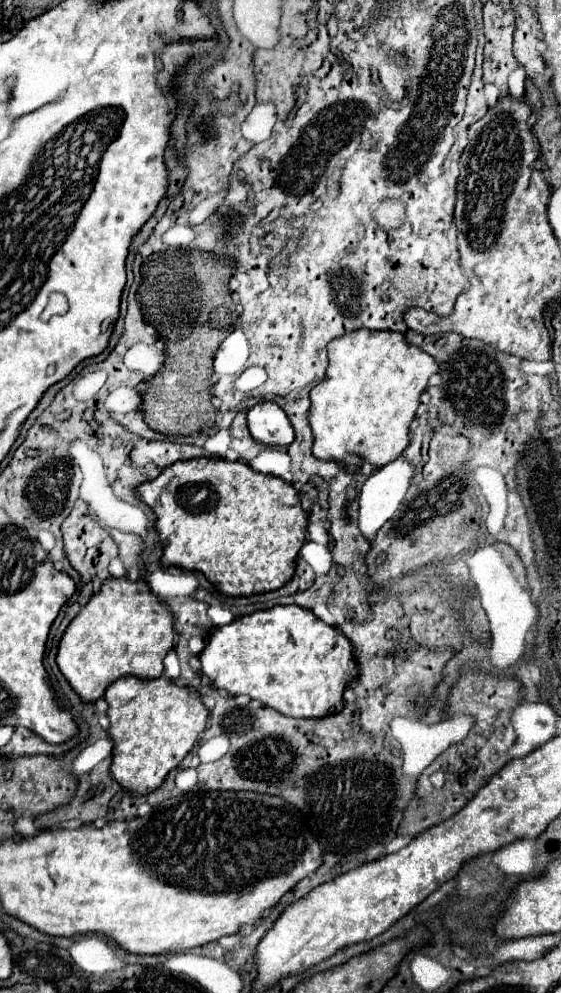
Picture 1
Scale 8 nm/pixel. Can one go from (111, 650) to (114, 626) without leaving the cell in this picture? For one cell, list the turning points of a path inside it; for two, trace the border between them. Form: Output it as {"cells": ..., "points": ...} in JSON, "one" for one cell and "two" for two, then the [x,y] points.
{"cells":"one","points":[[104,634]]}

